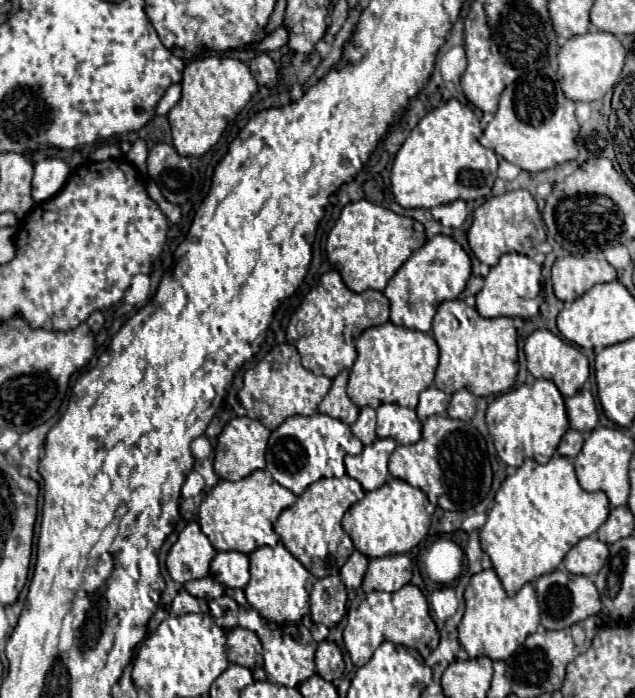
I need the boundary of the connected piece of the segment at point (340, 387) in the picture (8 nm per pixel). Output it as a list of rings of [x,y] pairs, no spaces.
[[[341,371],[341,373],[333,379],[333,385],[331,385],[329,393],[327,393],[325,399],[319,403],[319,411],[325,413],[325,415],[329,415],[329,417],[341,419],[341,421],[347,423],[347,425],[353,425],[353,423],[357,421],[359,407],[353,405],[351,399],[347,397],[347,393],[345,393],[347,377],[349,377],[349,371]]]

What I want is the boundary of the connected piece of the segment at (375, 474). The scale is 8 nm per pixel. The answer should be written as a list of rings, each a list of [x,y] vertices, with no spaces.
[[[375,439],[359,455],[345,457],[347,475],[357,479],[365,491],[379,489],[387,479],[387,461],[397,443],[393,439]]]

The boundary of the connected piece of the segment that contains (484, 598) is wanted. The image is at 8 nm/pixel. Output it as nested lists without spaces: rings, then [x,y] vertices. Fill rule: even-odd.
[[[485,569],[471,577],[471,581],[465,589],[465,605],[467,605],[465,615],[459,625],[459,641],[471,659],[485,655],[493,661],[505,661],[505,659],[509,659],[509,655],[513,655],[513,651],[517,651],[517,647],[521,647],[521,643],[525,641],[525,635],[531,635],[539,627],[539,605],[537,605],[537,595],[535,595],[533,583],[525,583],[513,597],[509,597],[493,569]]]

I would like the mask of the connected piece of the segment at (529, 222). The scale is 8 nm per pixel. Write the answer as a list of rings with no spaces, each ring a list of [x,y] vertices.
[[[517,189],[501,197],[491,197],[483,205],[479,205],[473,211],[473,223],[467,231],[467,237],[469,235],[473,255],[481,263],[493,267],[505,253],[523,253],[535,257],[539,253],[539,247],[545,243],[545,223],[541,219],[533,195],[527,189]]]

